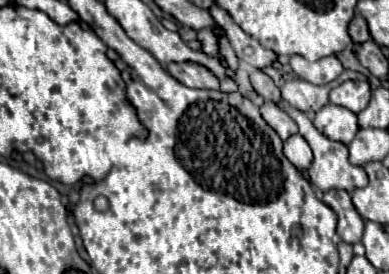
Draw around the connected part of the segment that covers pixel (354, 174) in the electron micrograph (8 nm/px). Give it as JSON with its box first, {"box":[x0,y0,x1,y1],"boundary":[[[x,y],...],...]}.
{"box":[279,103,367,193],"boundary":[[[279,103],[279,107],[283,107],[283,109],[295,119],[295,123],[299,125],[299,135],[309,143],[309,147],[311,147],[311,151],[313,151],[313,157],[315,157],[315,159],[313,159],[313,163],[311,163],[311,167],[309,167],[307,173],[309,173],[311,183],[313,183],[317,189],[321,189],[323,193],[329,191],[329,189],[345,189],[347,193],[353,193],[355,189],[367,185],[367,173],[363,171],[363,167],[355,167],[355,165],[349,163],[349,159],[347,159],[347,157],[349,157],[349,151],[347,151],[347,147],[345,147],[343,143],[327,139],[321,131],[315,129],[315,125],[311,123],[311,119],[309,119],[305,113],[295,111],[295,109],[291,109],[291,107],[285,107],[283,103]]]}

